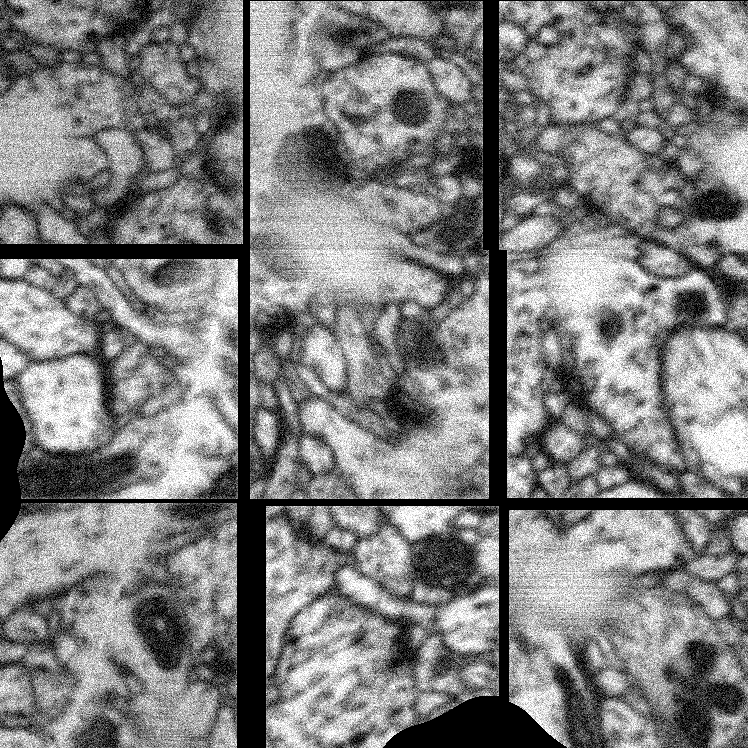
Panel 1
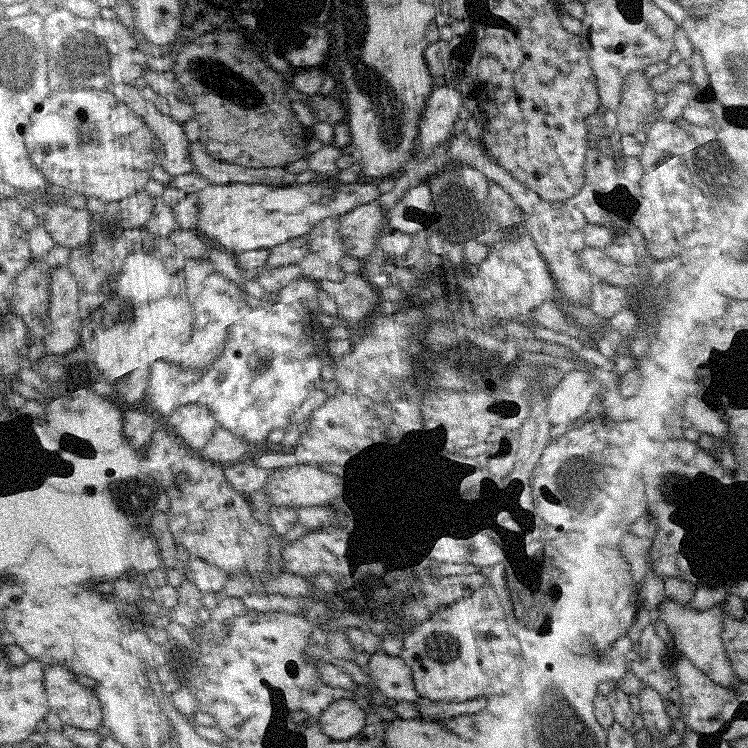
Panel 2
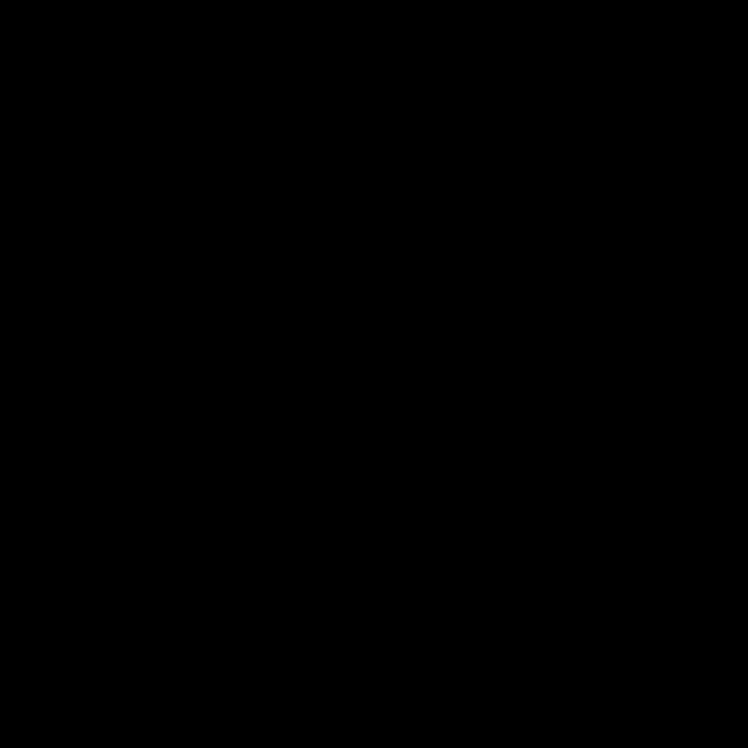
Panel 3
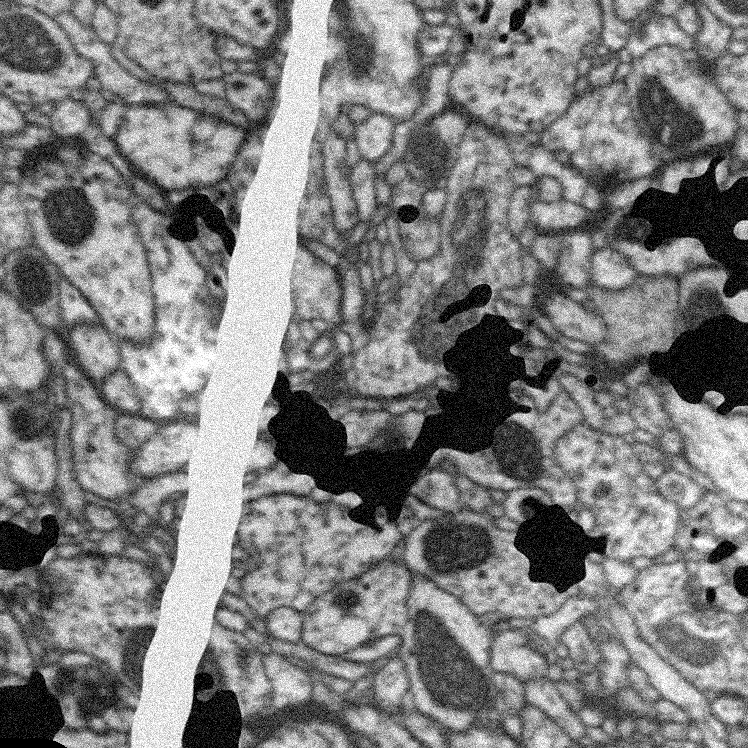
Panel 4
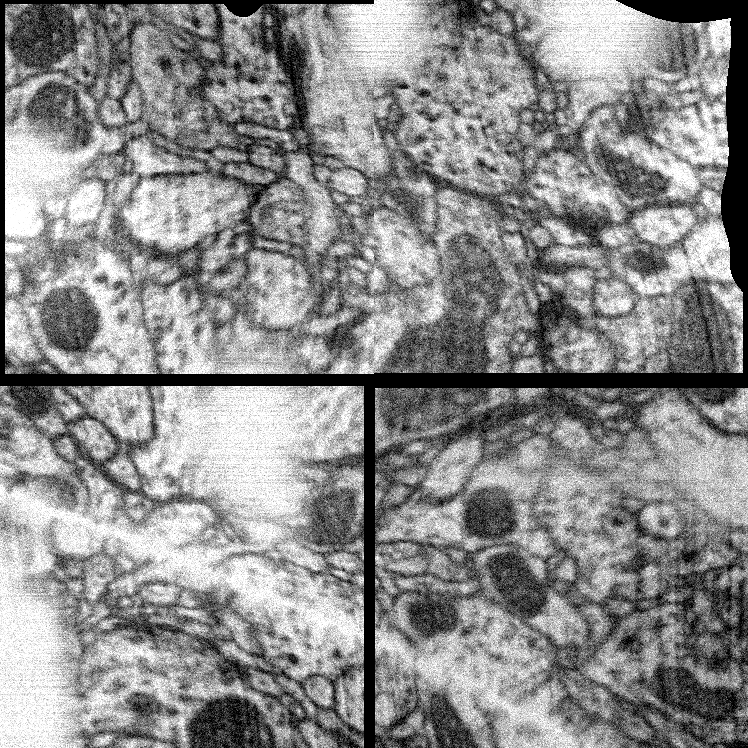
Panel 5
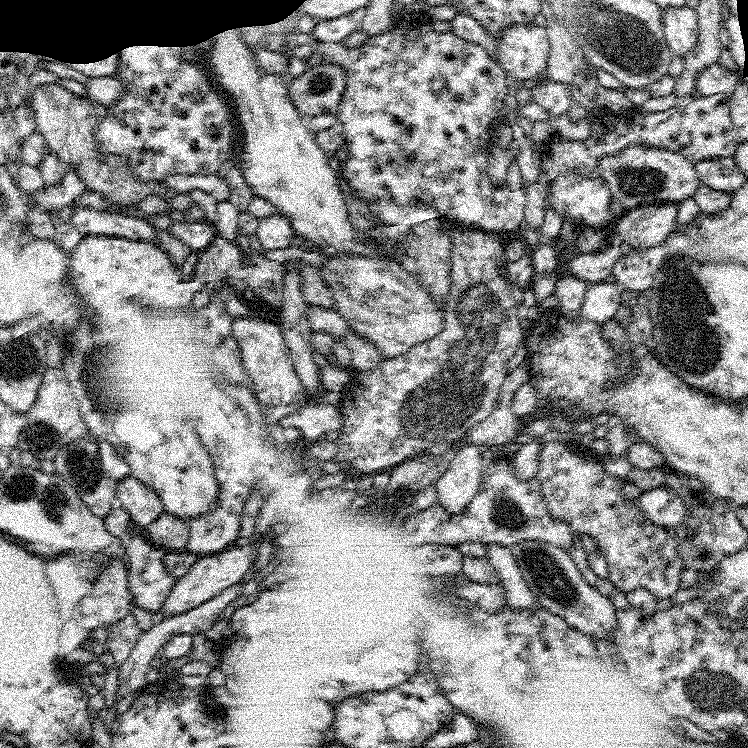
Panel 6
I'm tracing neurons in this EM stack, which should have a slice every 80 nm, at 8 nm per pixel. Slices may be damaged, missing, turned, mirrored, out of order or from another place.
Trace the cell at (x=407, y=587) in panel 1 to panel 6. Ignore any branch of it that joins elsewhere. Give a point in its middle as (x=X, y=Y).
(x=441, y=392)

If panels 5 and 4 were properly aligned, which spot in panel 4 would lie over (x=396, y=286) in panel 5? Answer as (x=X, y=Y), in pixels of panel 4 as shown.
(x=406, y=267)

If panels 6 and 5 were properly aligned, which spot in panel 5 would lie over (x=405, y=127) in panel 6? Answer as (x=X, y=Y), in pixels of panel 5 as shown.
(x=447, y=109)

